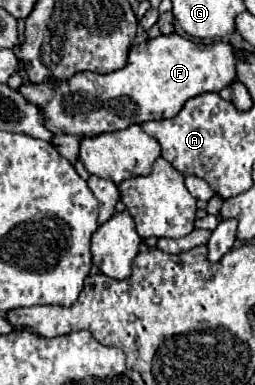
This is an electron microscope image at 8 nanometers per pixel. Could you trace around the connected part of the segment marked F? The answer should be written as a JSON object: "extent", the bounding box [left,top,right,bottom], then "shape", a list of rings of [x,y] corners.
{"extent":[20,34,236,136],"shape":[[[170,34],[136,44],[130,48],[128,64],[108,76],[80,72],[64,84],[28,84],[20,92],[30,104],[36,104],[52,132],[96,136],[102,132],[124,130],[132,124],[164,120],[176,116],[182,106],[204,92],[220,92],[234,84],[236,48],[230,42],[198,44],[184,36]]]}

